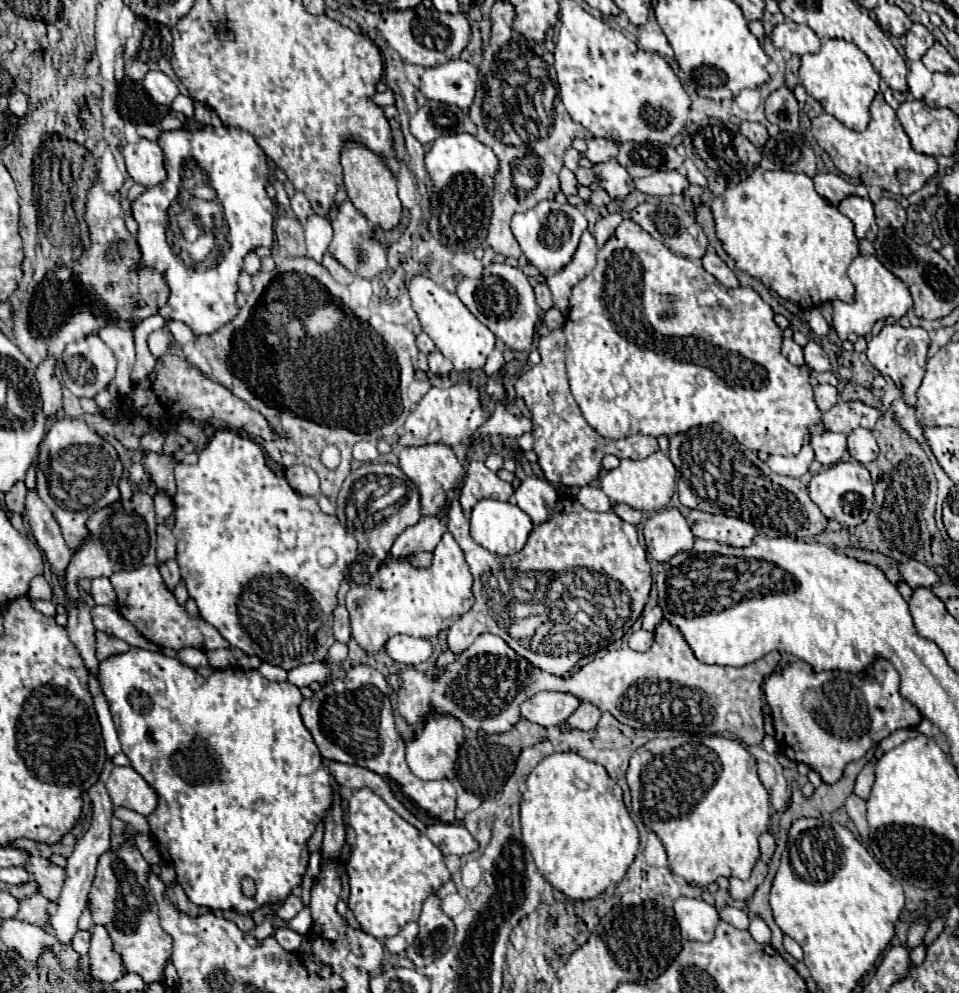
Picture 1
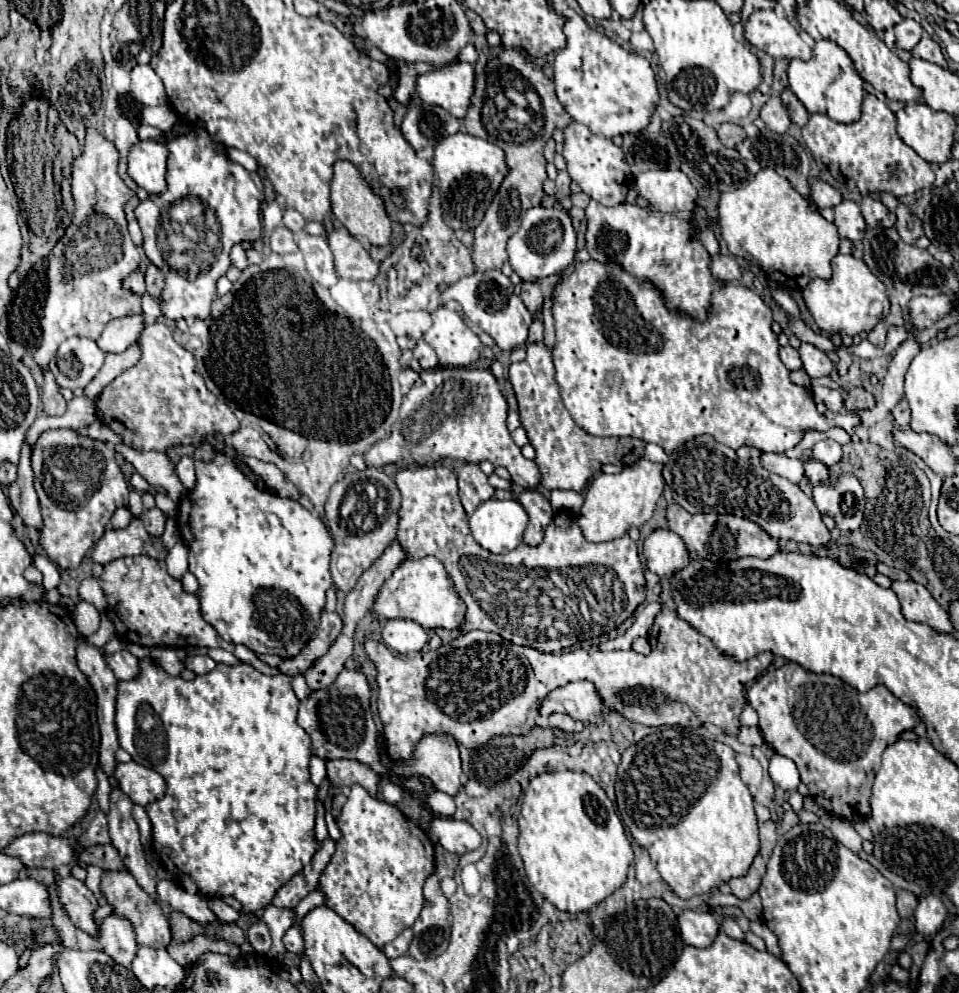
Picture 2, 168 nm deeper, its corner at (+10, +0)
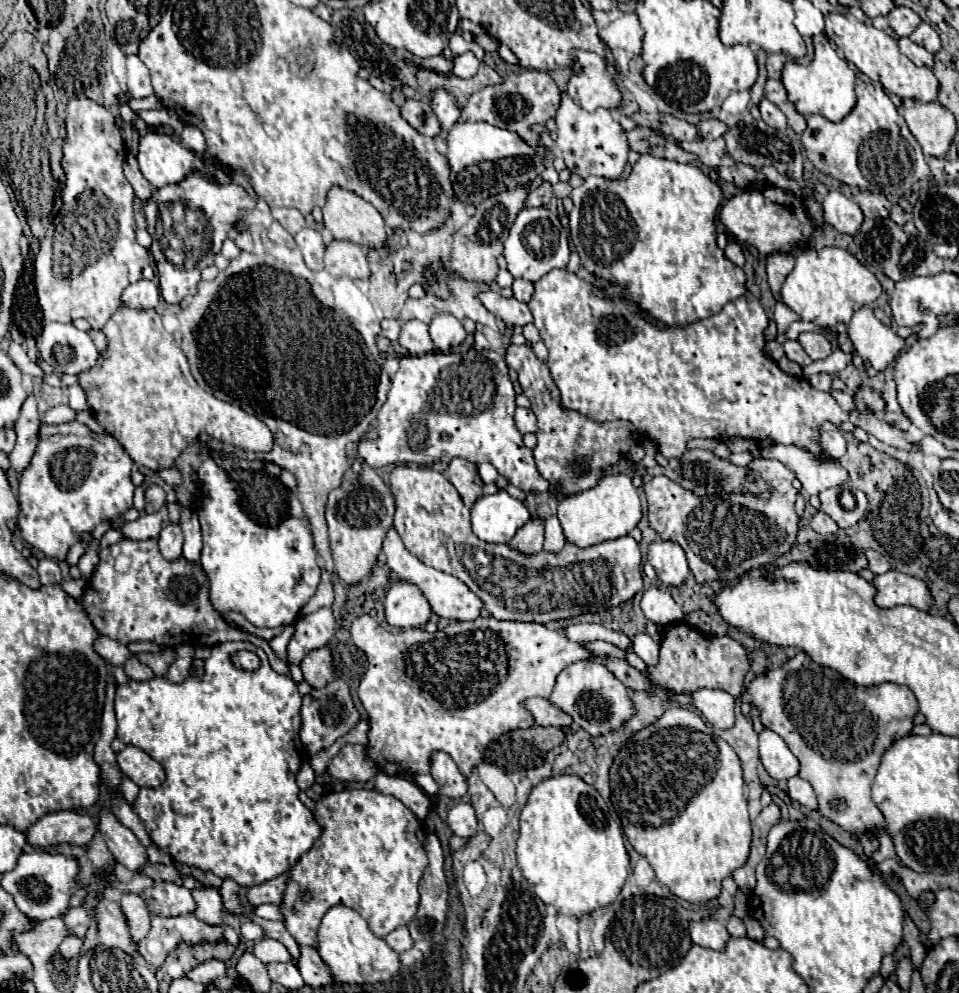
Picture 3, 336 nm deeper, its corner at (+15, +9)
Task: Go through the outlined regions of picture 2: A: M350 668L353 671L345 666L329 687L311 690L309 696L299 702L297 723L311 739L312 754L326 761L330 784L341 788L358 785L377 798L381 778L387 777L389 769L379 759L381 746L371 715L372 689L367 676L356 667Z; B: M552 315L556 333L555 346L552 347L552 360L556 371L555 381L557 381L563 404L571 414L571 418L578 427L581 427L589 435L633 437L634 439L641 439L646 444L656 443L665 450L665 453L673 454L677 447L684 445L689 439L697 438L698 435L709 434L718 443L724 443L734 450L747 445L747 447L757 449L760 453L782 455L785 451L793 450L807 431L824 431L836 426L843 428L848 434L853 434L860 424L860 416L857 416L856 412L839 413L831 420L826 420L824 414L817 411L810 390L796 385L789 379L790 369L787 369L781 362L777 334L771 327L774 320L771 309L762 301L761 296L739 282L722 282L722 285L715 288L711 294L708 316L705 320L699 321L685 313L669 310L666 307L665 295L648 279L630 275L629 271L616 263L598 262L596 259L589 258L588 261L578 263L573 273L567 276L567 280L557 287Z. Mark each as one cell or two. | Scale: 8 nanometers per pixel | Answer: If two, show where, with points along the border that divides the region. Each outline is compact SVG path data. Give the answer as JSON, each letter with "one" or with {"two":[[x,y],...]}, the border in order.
{"A":{"two":[[326,762],[334,758],[358,760],[367,764],[381,777]]},"B":"one"}

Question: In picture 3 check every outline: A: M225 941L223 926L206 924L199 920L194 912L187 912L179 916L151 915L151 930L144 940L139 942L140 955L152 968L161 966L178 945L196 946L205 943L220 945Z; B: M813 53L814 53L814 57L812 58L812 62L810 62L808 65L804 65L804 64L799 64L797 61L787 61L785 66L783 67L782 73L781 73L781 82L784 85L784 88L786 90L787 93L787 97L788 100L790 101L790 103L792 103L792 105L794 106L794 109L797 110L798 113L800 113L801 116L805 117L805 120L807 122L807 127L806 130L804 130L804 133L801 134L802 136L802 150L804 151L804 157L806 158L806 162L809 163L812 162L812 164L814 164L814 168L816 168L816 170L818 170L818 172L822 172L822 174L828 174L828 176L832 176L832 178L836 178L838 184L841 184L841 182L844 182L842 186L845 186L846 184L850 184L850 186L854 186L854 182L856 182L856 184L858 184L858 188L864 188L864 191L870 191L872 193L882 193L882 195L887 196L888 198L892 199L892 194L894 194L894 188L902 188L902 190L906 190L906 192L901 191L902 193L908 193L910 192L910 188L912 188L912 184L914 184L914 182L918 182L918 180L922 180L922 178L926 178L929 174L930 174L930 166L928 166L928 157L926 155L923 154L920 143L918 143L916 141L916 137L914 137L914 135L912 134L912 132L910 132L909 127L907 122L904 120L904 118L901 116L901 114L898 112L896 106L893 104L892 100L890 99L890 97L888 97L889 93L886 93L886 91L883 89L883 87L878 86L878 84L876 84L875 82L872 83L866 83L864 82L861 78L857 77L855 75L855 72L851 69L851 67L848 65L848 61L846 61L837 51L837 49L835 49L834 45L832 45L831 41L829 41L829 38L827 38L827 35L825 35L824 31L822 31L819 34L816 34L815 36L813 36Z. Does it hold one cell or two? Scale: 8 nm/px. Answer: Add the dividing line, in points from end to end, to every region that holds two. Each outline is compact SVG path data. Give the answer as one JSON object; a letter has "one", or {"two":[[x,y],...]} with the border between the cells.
{"A":"one","B":{"two":[[857,77],[854,81],[855,104],[839,121],[830,121],[819,113],[805,117]]}}

